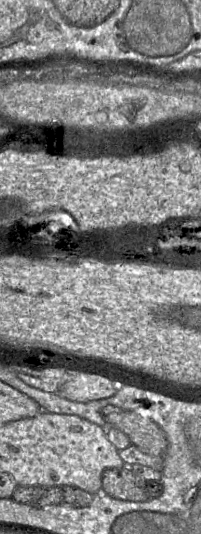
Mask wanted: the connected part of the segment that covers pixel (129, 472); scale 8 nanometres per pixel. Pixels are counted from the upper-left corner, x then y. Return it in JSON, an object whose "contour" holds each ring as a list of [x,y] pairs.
{"contour":[[[139,464],[102,472],[102,489],[110,496],[127,501],[144,502],[161,494],[162,471]]]}

